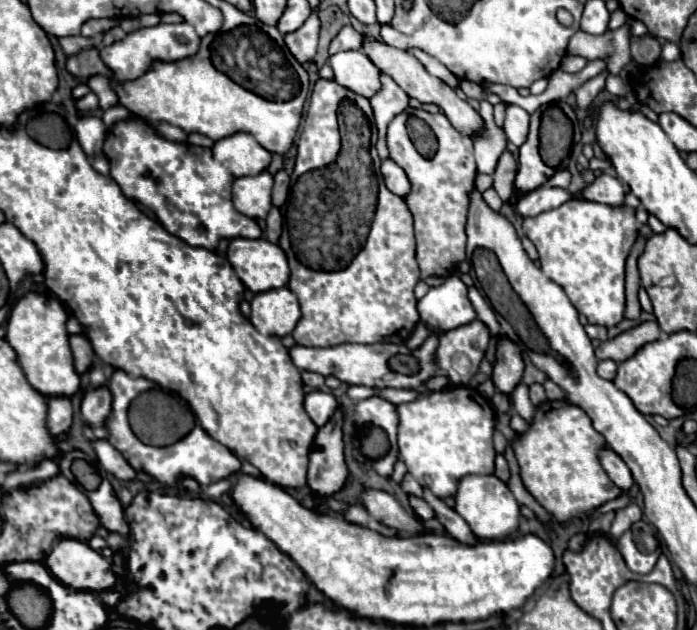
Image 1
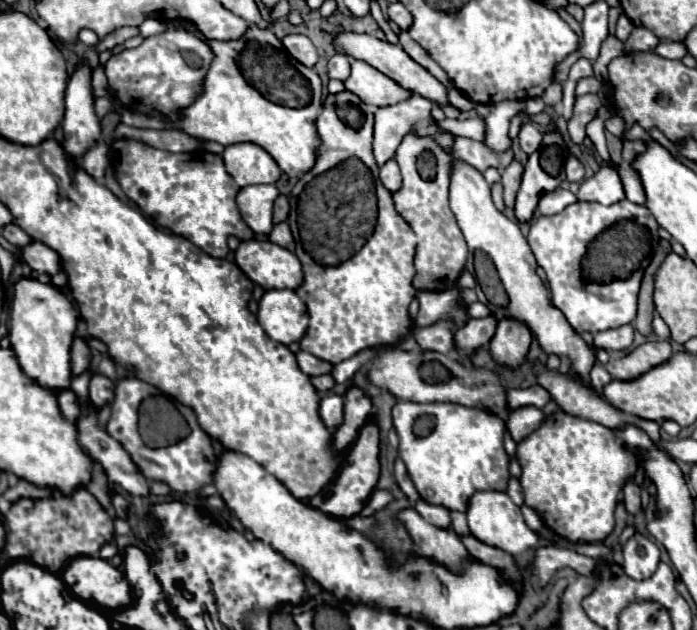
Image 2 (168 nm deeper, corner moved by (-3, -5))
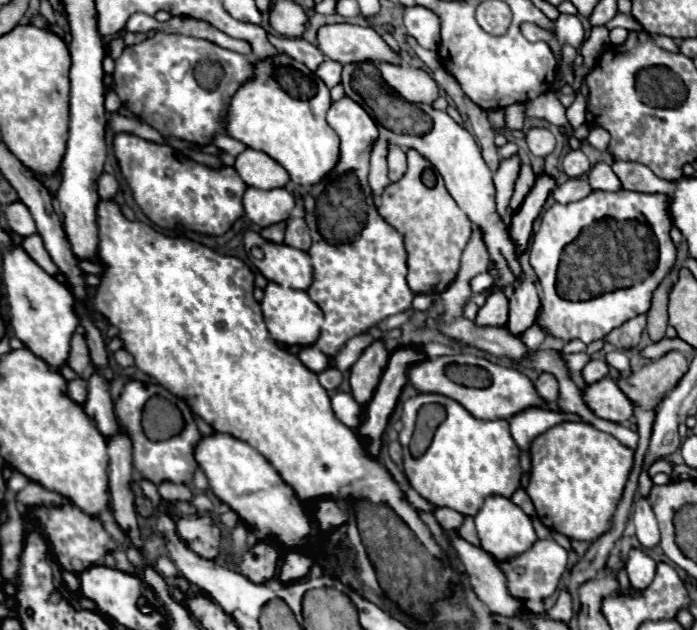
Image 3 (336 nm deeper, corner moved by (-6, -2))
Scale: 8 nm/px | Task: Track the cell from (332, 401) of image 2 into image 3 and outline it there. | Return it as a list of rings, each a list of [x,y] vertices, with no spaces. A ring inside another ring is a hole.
[[[338,391],[332,397],[332,409],[336,413],[336,417],[350,429],[358,429],[360,419],[362,419],[362,405],[356,403],[356,399],[352,397],[352,393],[342,393]]]

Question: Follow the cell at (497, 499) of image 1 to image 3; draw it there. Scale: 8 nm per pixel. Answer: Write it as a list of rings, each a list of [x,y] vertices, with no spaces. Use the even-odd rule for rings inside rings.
[[[500,495],[486,497],[486,501],[484,501],[482,509],[478,511],[478,515],[474,517],[474,521],[476,521],[476,531],[480,537],[482,549],[488,551],[500,563],[522,555],[538,541],[530,517],[518,505],[514,505],[510,499],[500,497]]]

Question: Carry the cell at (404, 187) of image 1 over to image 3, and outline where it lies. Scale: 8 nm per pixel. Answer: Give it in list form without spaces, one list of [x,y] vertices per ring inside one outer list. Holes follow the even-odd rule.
[[[388,143],[388,171],[390,181],[398,181],[406,173],[406,153],[394,143]]]

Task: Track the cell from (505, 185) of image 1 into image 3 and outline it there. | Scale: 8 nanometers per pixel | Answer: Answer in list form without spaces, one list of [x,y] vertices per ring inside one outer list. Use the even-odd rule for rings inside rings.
[[[522,165],[520,177],[518,177],[518,181],[516,181],[516,189],[514,189],[514,195],[512,195],[512,201],[510,201],[510,207],[512,207],[514,211],[522,205],[524,197],[530,193],[530,189],[534,187],[534,183],[536,183],[536,173],[532,171],[530,165]]]

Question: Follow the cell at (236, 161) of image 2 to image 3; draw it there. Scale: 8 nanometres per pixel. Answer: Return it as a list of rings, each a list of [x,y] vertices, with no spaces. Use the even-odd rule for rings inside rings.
[[[250,147],[236,157],[234,169],[246,185],[256,189],[276,189],[284,187],[290,181],[288,171],[280,163],[276,163],[264,151],[256,151]]]

